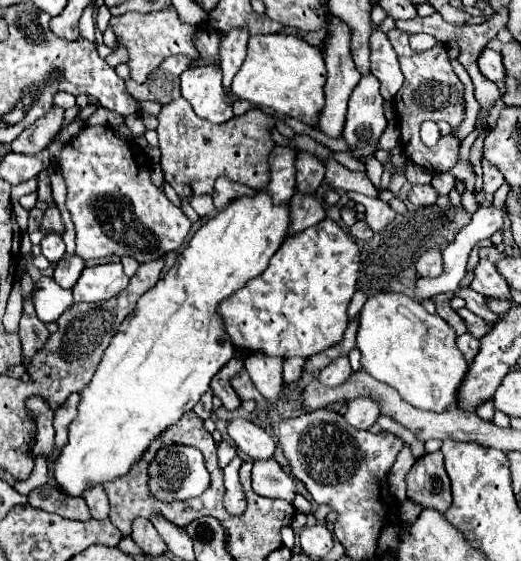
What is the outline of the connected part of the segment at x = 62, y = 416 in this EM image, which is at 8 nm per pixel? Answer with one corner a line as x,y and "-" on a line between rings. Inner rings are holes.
73,393
67,397
67,401
55,411
55,419
53,419
53,427
55,427
55,437
57,437
57,449
63,447
63,443
67,443
67,427
71,423
71,419
77,413
77,403
79,403
79,393

